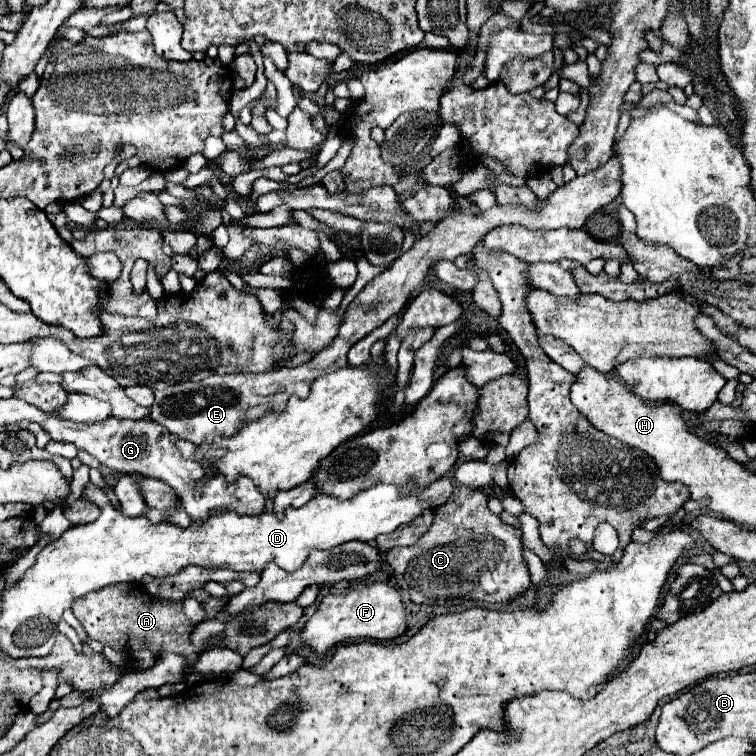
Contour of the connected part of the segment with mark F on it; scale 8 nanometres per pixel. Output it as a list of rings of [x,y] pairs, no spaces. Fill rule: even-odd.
[[[375,582],[371,586],[361,586],[355,590],[347,590],[343,594],[327,594],[323,596],[317,612],[309,618],[301,632],[301,642],[315,654],[325,656],[335,644],[343,640],[393,640],[405,632],[405,606],[401,602],[401,594],[383,582]]]

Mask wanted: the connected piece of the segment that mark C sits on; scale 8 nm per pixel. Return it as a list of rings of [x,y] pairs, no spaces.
[[[457,486],[451,500],[435,510],[435,520],[429,532],[423,534],[417,544],[405,548],[391,548],[385,558],[399,586],[409,592],[409,598],[415,604],[439,604],[457,598],[479,600],[485,604],[509,604],[531,588],[529,568],[523,558],[521,530],[503,524],[495,514],[491,514],[487,508],[487,496],[481,490],[465,486]]]

